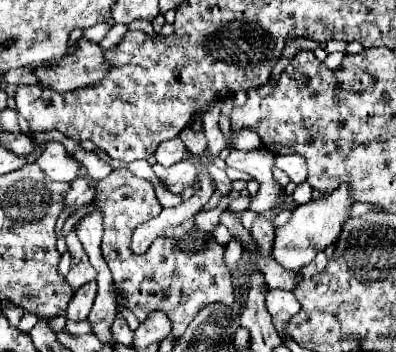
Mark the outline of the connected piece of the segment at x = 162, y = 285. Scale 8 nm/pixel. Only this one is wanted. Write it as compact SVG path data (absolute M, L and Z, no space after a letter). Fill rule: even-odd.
M116 169L96 183L96 197L104 213L102 255L114 275L114 285L120 291L124 307L130 309L138 317L138 321L144 321L150 311L160 309L172 319L172 335L182 335L196 313L204 309L204 305L232 305L234 285L222 257L224 245L220 245L214 237L206 237L204 247L198 251L180 249L174 237L156 239L142 255L136 255L130 249L134 225L160 213L154 185L150 181L138 179L128 169Z

